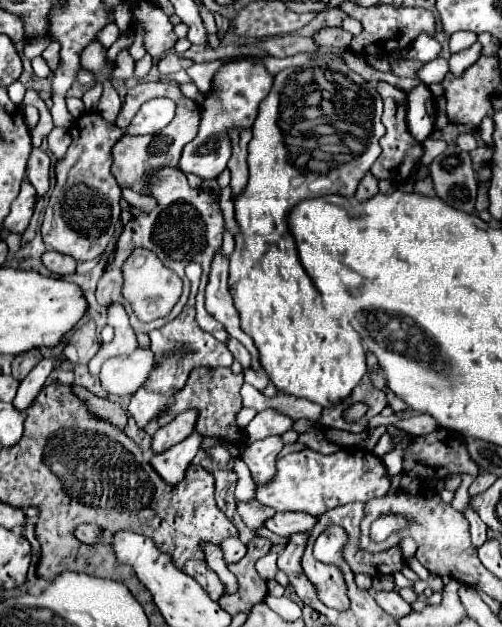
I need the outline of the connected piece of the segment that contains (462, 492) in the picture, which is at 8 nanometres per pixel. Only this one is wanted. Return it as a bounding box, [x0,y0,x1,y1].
[452,474,476,513]

